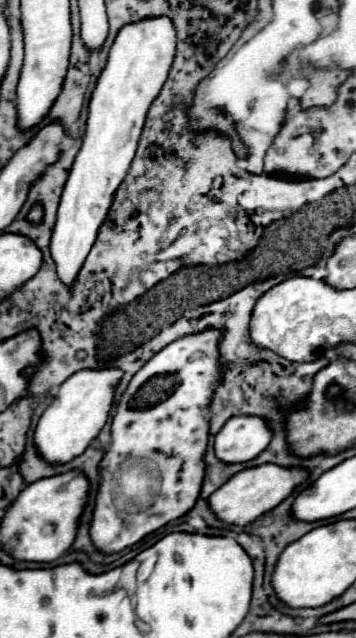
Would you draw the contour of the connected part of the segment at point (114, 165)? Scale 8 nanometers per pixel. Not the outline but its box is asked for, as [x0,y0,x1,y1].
[50,16,176,284]

